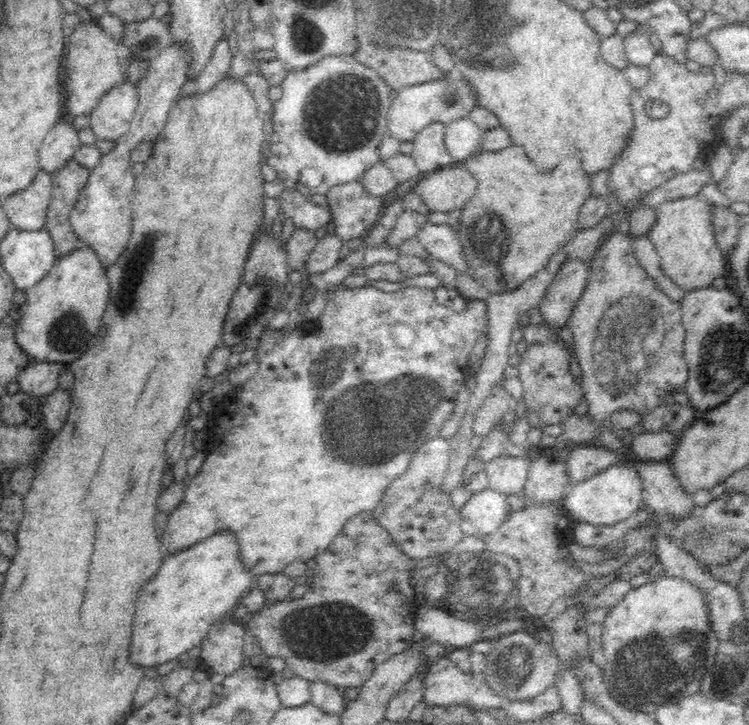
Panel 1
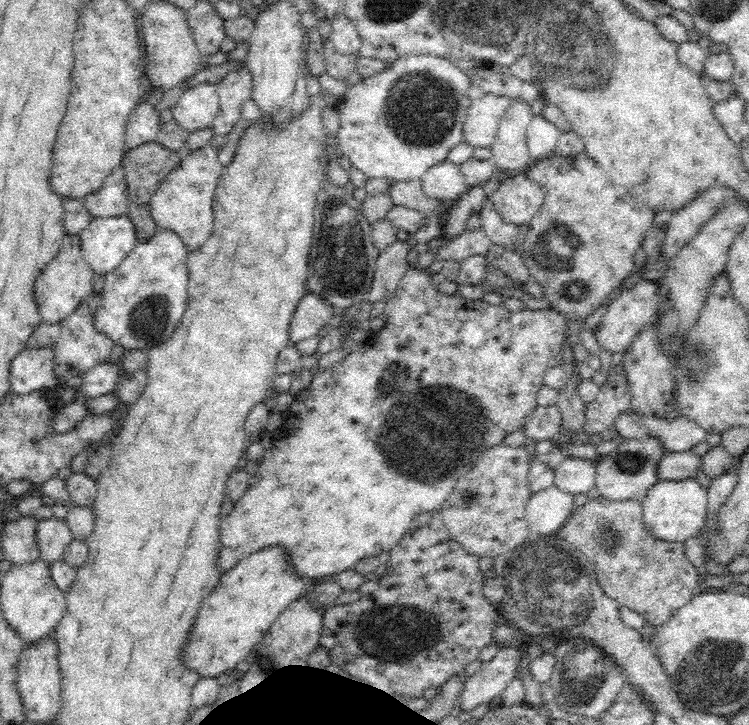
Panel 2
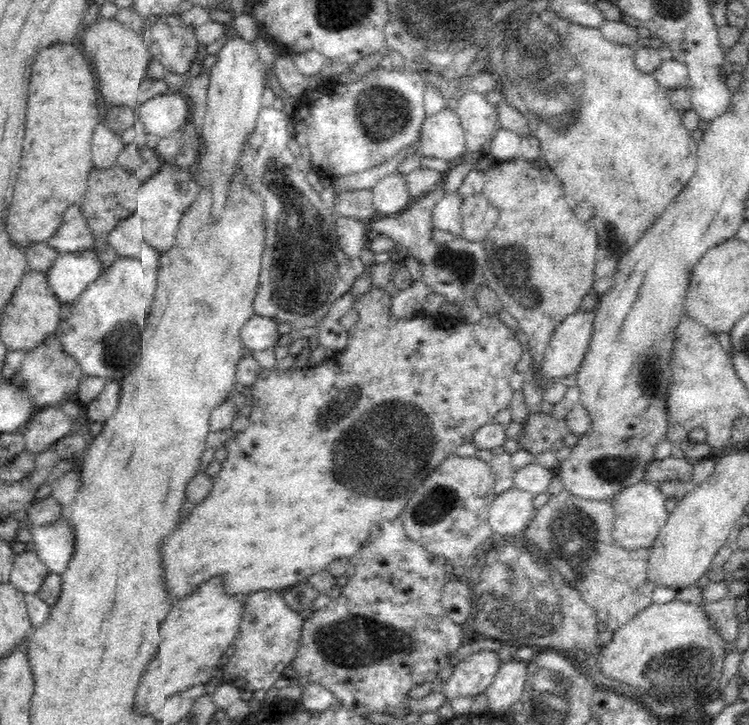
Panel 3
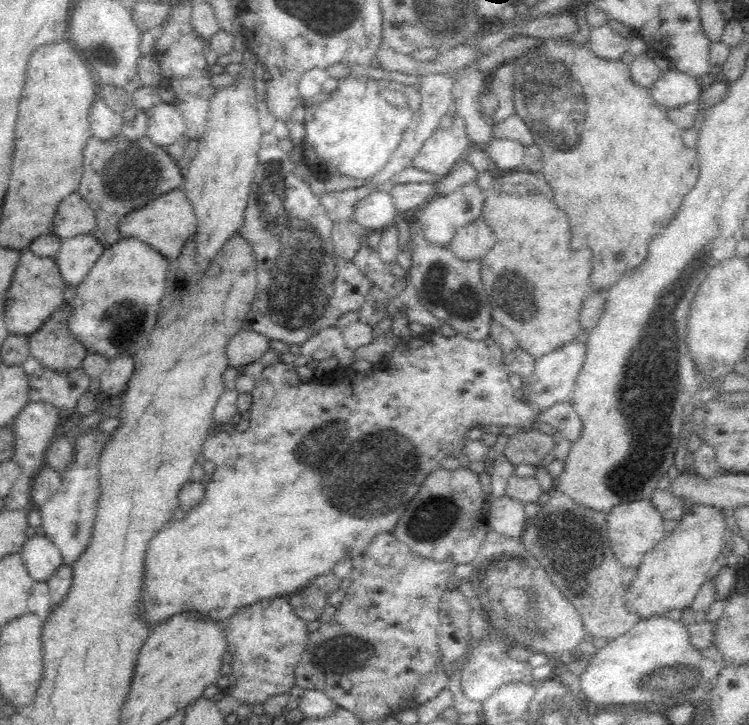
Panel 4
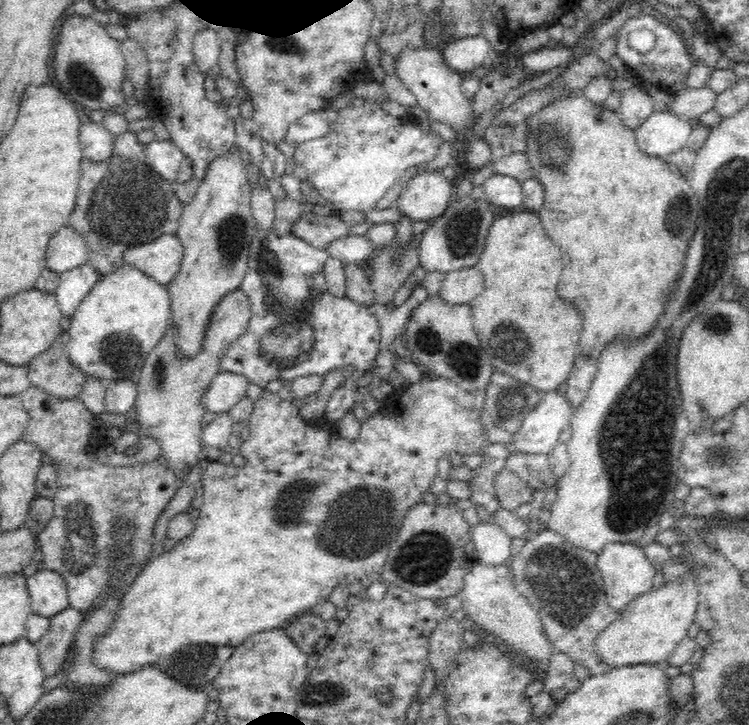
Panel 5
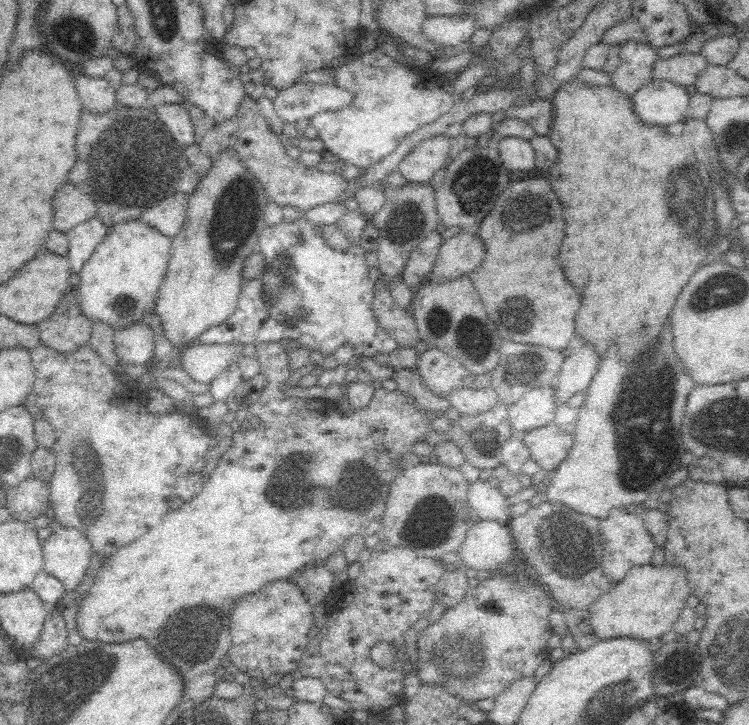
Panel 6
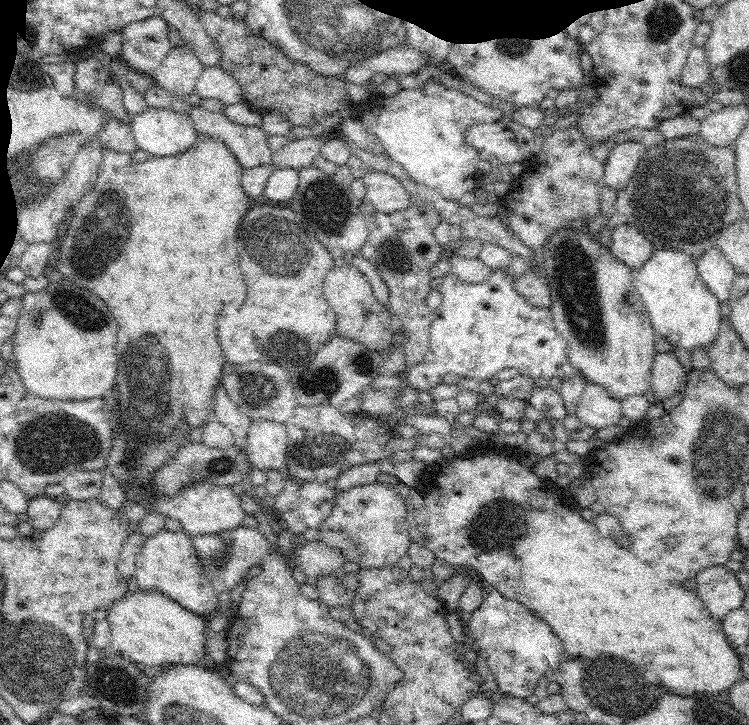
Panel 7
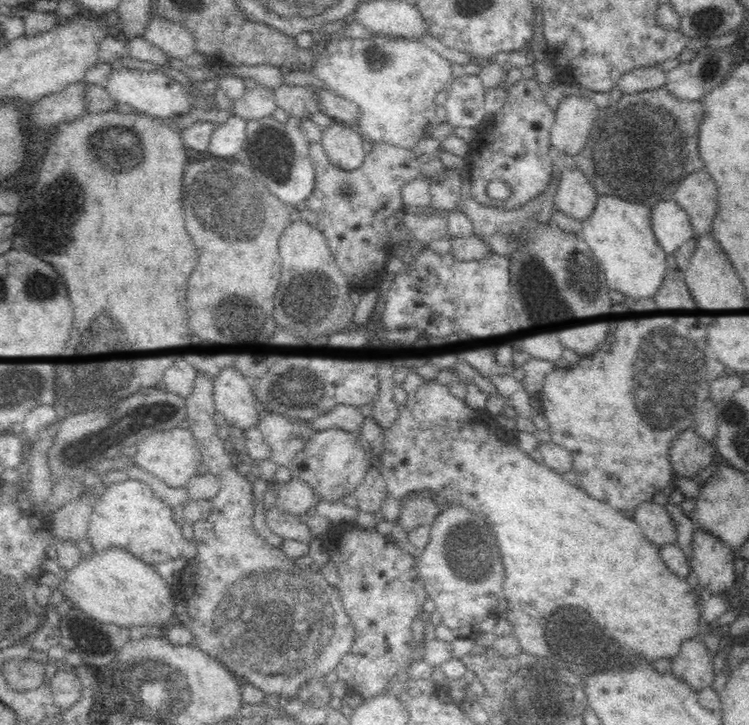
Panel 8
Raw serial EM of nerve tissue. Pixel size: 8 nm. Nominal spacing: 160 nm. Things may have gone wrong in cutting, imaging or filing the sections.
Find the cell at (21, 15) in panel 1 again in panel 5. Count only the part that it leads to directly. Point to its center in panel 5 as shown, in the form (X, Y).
(35, 172)

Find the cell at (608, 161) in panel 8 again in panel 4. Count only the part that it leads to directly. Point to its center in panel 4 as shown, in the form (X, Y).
(119, 176)

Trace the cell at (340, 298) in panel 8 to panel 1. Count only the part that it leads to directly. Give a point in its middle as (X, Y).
(447, 188)

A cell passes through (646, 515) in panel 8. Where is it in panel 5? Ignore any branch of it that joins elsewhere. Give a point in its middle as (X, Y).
(47, 593)

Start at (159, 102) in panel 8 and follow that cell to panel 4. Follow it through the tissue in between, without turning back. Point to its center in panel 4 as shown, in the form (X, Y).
(671, 90)

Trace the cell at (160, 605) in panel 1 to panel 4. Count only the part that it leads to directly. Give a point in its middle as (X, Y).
(182, 657)

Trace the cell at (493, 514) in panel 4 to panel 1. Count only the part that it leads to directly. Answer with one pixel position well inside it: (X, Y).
(483, 515)

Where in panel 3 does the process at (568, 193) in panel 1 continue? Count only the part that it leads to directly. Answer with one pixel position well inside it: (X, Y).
(541, 264)

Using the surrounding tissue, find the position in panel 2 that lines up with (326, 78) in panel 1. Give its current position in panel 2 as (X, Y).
(406, 79)

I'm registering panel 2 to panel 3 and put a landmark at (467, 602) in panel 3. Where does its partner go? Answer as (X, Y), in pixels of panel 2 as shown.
(501, 595)

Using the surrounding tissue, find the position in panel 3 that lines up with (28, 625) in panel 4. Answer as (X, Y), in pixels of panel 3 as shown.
(28, 637)

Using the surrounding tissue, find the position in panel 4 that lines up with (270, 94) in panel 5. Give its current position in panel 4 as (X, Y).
(276, 57)

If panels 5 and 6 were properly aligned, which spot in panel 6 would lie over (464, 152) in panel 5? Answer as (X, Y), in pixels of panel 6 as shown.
(470, 114)

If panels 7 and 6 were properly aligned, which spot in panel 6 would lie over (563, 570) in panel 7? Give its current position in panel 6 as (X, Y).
(231, 533)

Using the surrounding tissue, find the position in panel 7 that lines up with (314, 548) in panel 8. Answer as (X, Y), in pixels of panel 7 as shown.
(359, 603)

